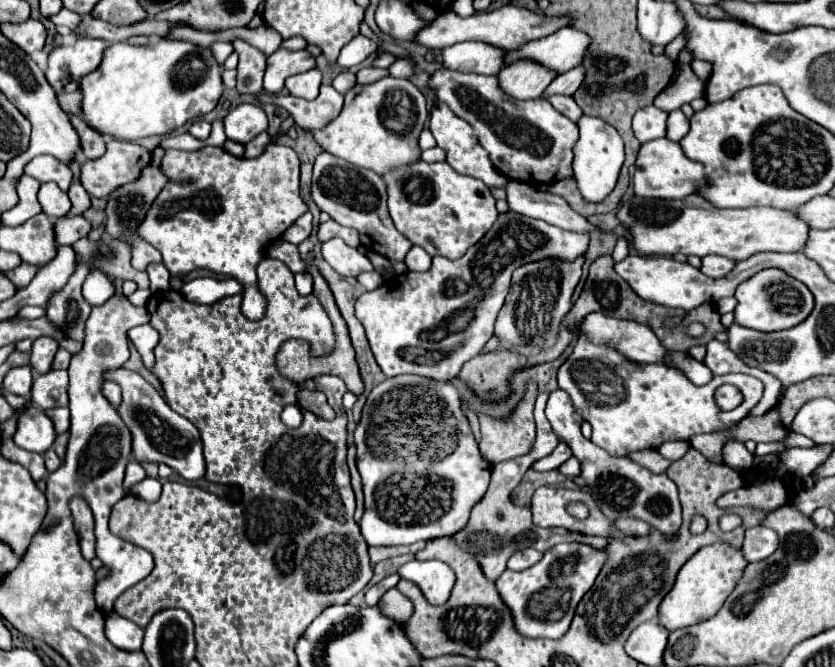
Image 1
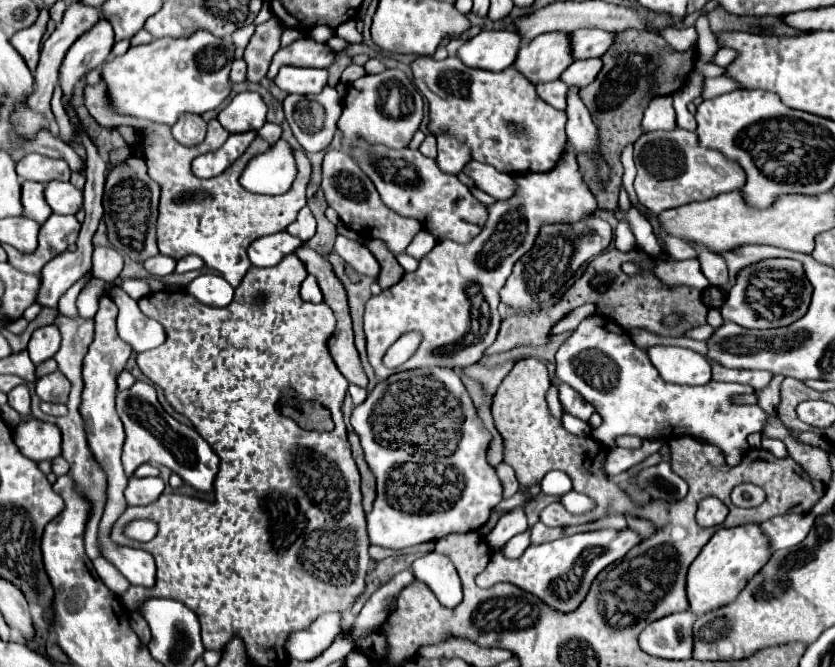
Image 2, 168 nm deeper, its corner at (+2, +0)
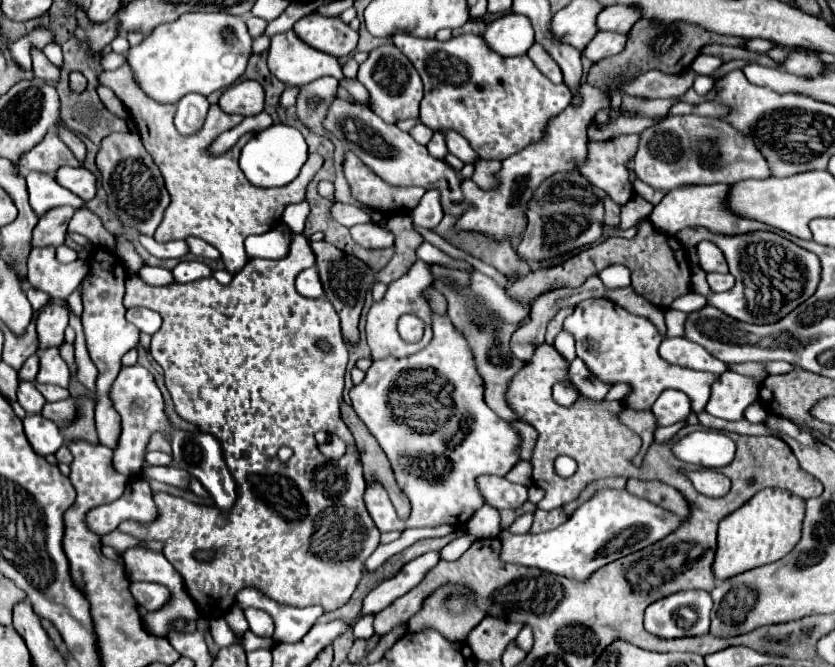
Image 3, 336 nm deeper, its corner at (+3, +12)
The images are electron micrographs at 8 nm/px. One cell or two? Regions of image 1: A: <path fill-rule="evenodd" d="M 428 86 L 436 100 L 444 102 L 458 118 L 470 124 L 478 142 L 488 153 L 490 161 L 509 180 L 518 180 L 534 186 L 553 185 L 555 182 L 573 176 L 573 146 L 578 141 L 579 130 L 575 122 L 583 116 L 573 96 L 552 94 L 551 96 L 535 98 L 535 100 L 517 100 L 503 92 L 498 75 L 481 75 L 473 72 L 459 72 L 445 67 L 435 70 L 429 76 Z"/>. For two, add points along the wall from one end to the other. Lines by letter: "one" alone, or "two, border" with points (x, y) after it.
A: two, border (547, 98), (547, 101), (557, 111), (566, 115), (574, 123)

